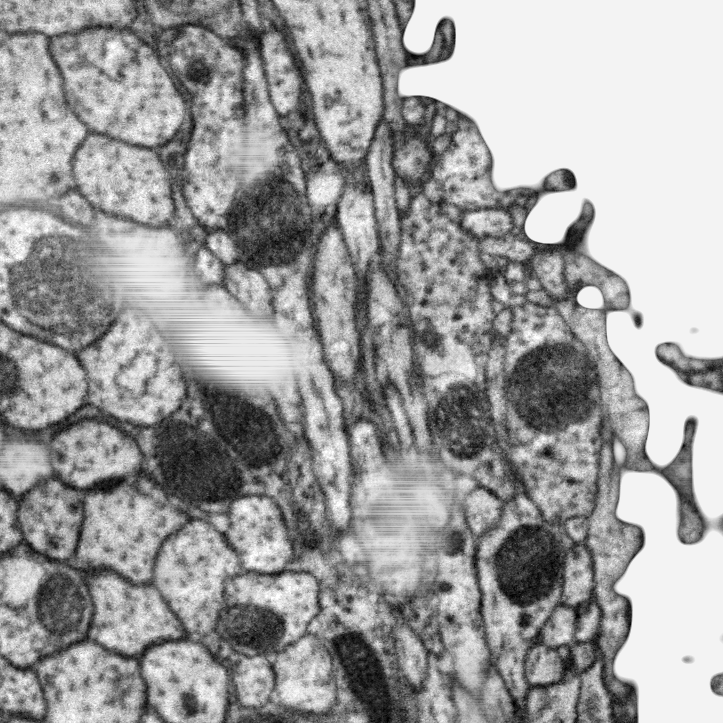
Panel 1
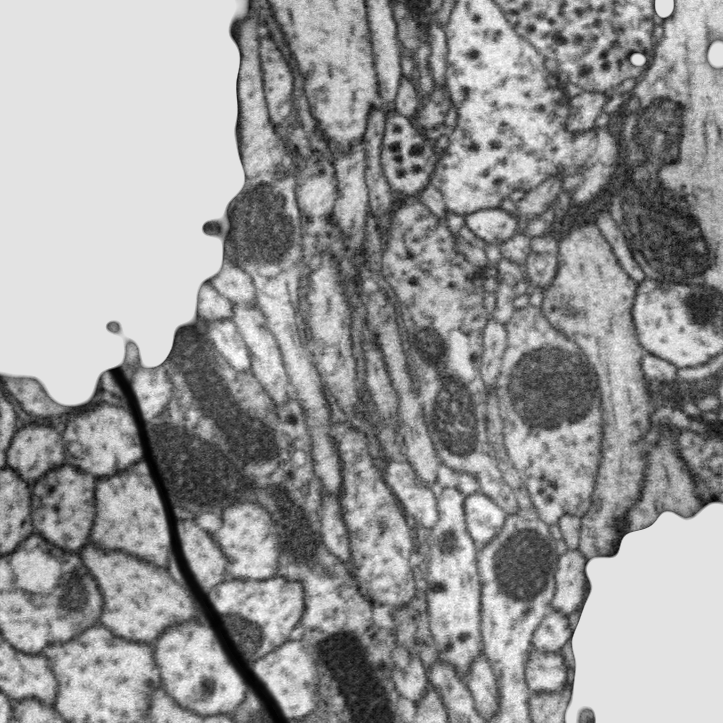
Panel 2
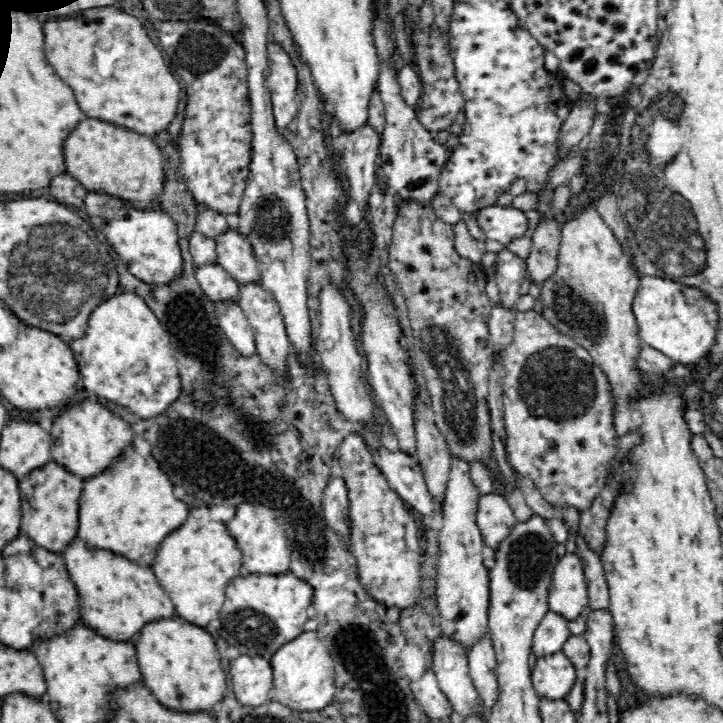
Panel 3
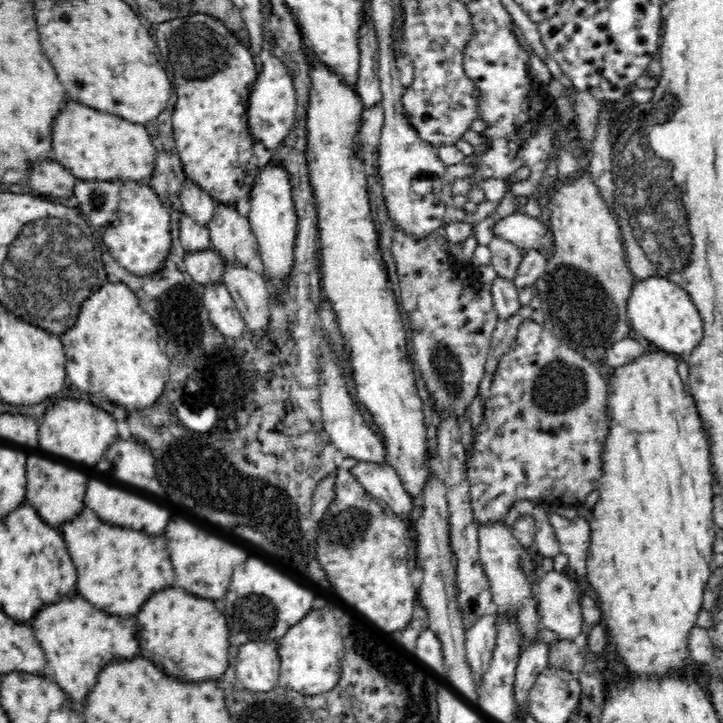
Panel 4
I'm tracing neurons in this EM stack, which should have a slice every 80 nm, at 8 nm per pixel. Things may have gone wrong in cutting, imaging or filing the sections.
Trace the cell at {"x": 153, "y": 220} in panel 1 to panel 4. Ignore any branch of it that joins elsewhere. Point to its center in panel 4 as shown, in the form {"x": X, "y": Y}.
{"x": 95, "y": 146}

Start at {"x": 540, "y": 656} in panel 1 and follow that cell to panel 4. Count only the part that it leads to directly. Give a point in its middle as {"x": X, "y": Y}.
{"x": 555, "y": 696}

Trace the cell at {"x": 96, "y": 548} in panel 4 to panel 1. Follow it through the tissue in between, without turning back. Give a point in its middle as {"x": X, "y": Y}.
{"x": 128, "y": 619}

